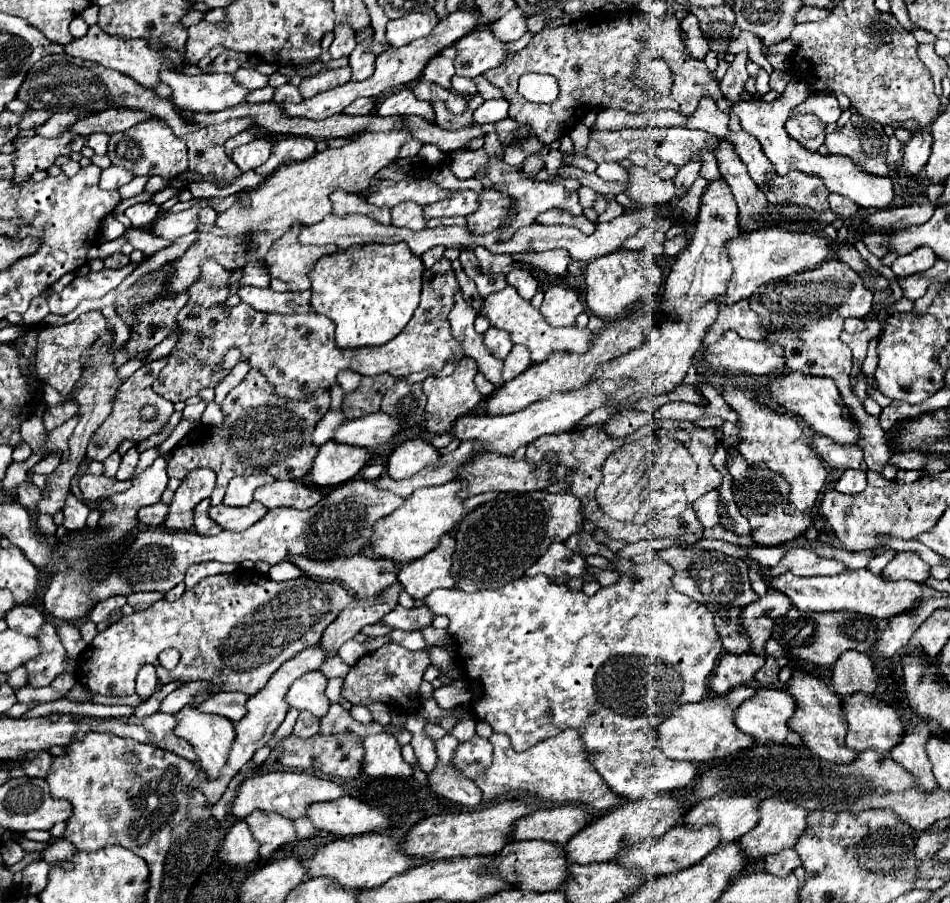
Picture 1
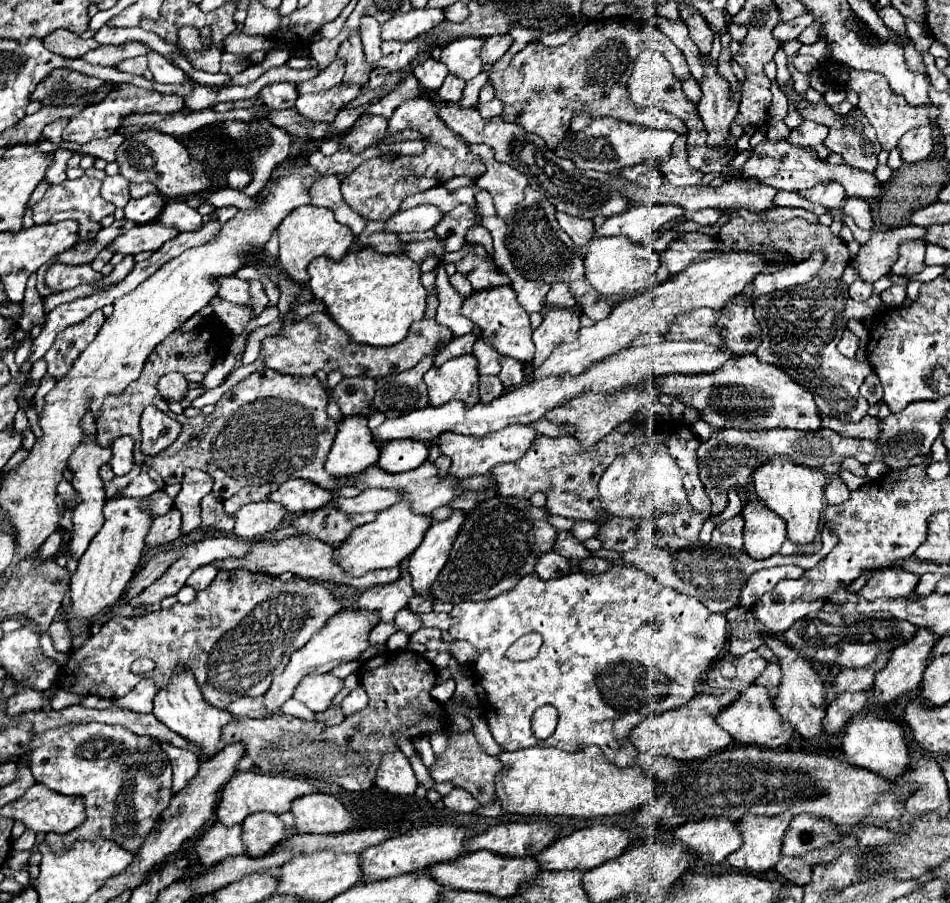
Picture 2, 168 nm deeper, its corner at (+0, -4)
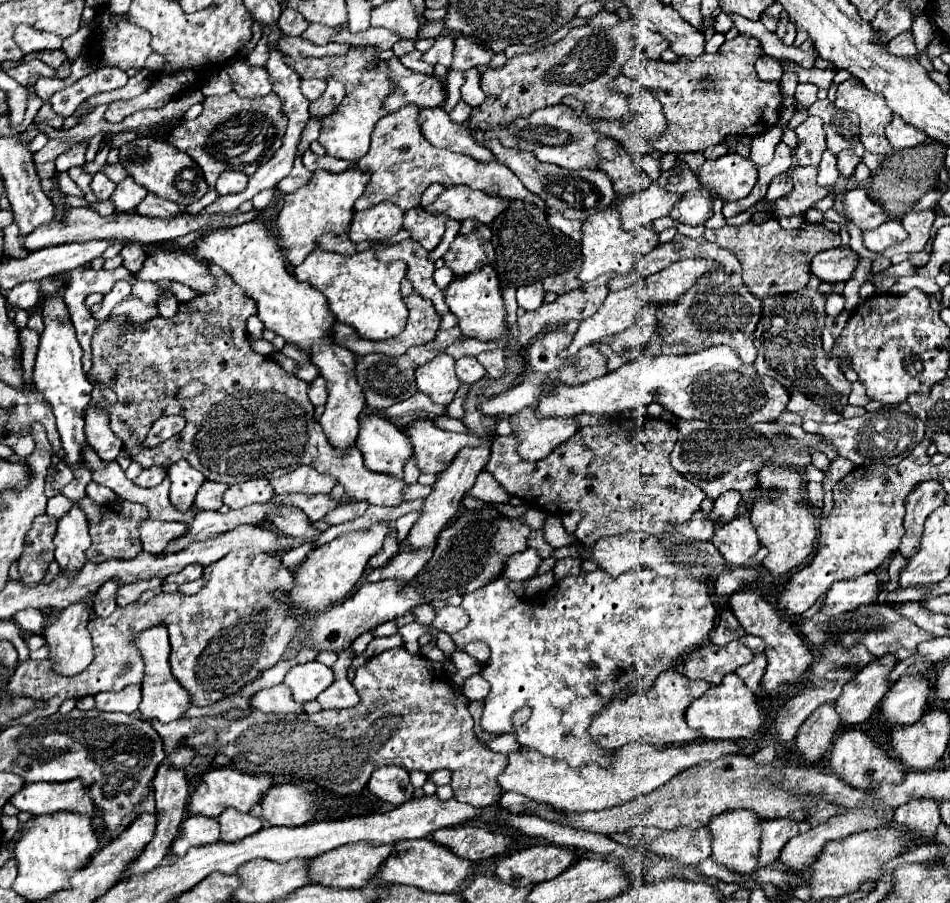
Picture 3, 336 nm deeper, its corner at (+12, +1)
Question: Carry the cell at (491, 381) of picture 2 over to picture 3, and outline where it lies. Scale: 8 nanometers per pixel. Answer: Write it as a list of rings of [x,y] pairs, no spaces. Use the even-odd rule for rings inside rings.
[[[462,384],[460,388],[458,388],[458,392],[456,392],[456,398],[448,404],[448,408],[446,408],[446,416],[448,418],[462,418],[464,416],[464,400],[466,400],[466,394],[468,394],[468,390],[470,390],[472,386],[466,386],[466,384]]]

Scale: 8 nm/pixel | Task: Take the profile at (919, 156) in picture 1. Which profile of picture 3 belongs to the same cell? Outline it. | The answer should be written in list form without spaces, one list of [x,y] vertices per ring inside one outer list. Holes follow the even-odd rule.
[[[894,116],[892,122],[886,126],[886,138],[892,144],[894,150],[898,148],[912,148],[922,144],[928,136],[922,130],[916,130],[914,126],[906,126],[906,122],[900,116]]]

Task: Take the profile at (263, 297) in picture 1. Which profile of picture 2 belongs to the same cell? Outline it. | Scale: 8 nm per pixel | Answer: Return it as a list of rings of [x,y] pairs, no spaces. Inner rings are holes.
[[[224,277],[218,279],[220,289],[218,289],[218,297],[230,301],[230,303],[238,303],[238,305],[246,305],[250,295],[248,295],[248,283],[238,279],[238,277]]]

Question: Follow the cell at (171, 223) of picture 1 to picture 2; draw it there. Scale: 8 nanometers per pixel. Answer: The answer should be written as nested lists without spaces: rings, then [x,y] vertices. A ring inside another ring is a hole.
[[[154,221],[148,225],[136,225],[128,233],[118,235],[112,241],[112,251],[114,253],[124,253],[124,255],[136,255],[140,251],[156,251],[160,249],[166,241],[174,239],[180,231]]]

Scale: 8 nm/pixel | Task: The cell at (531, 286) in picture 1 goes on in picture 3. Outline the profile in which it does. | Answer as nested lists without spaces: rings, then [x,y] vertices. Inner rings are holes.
[[[530,284],[530,286],[520,286],[518,288],[518,306],[524,310],[536,310],[544,302],[544,288],[540,284]]]

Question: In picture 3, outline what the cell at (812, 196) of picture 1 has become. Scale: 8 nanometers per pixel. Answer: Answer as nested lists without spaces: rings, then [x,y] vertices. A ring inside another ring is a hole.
[[[826,150],[826,152],[822,154],[820,172],[818,172],[818,182],[820,182],[822,186],[834,186],[834,184],[838,182],[840,172],[838,172],[838,168],[836,168],[836,162],[838,162],[838,158],[836,158],[836,154],[832,154],[830,150]]]

